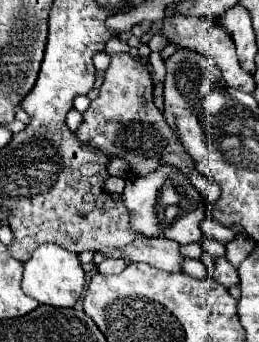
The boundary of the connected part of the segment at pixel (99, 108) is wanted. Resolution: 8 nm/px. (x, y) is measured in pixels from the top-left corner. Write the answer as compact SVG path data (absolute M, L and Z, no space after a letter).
M114 54L110 58L104 84L100 86L100 96L92 100L90 108L84 112L84 120L76 130L76 138L82 144L100 148L102 152L106 152L106 156L120 156L128 160L132 172L138 176L154 172L158 164L170 164L188 174L192 186L200 190L208 204L216 202L220 198L218 184L208 180L194 168L192 158L186 154L184 146L166 124L162 112L154 106L152 90L152 76L142 60L132 60L130 54Z

